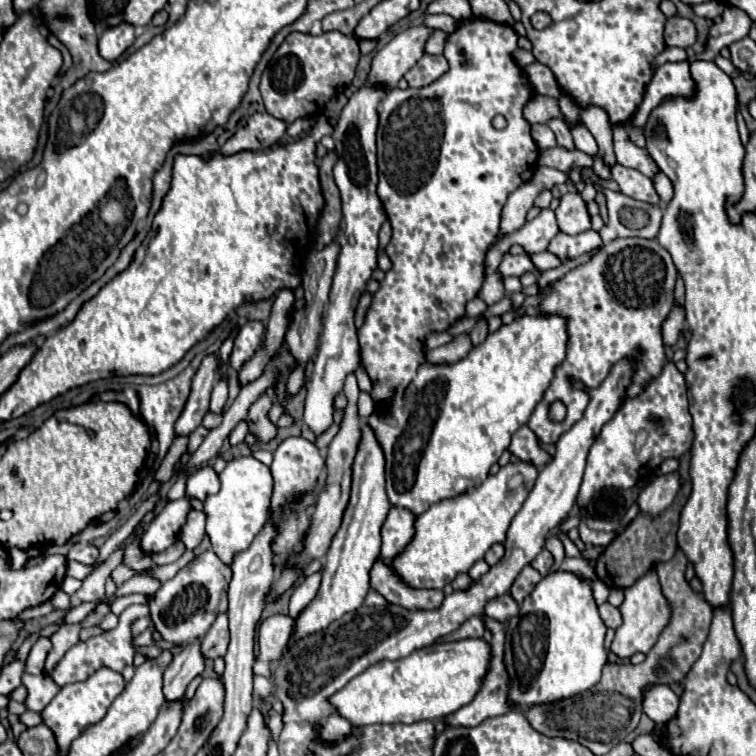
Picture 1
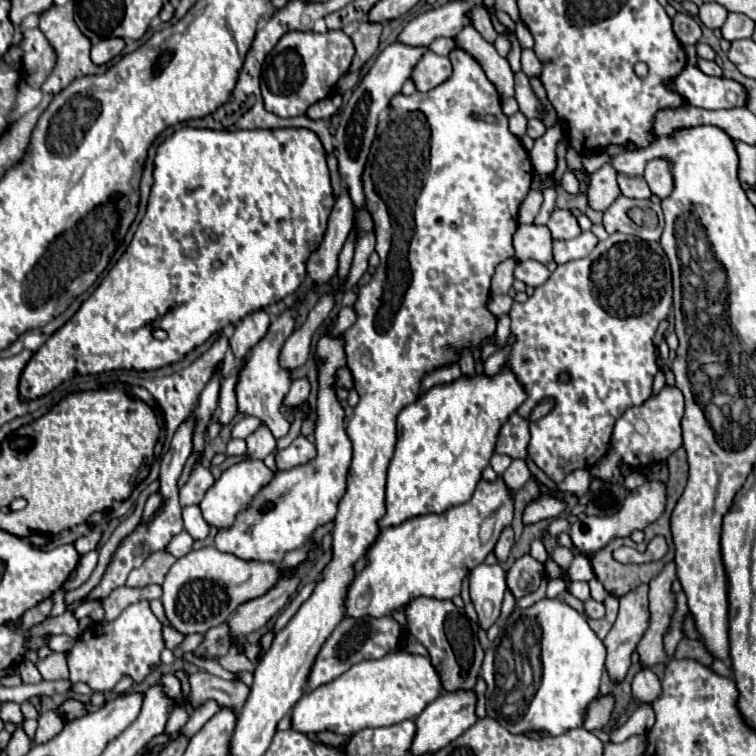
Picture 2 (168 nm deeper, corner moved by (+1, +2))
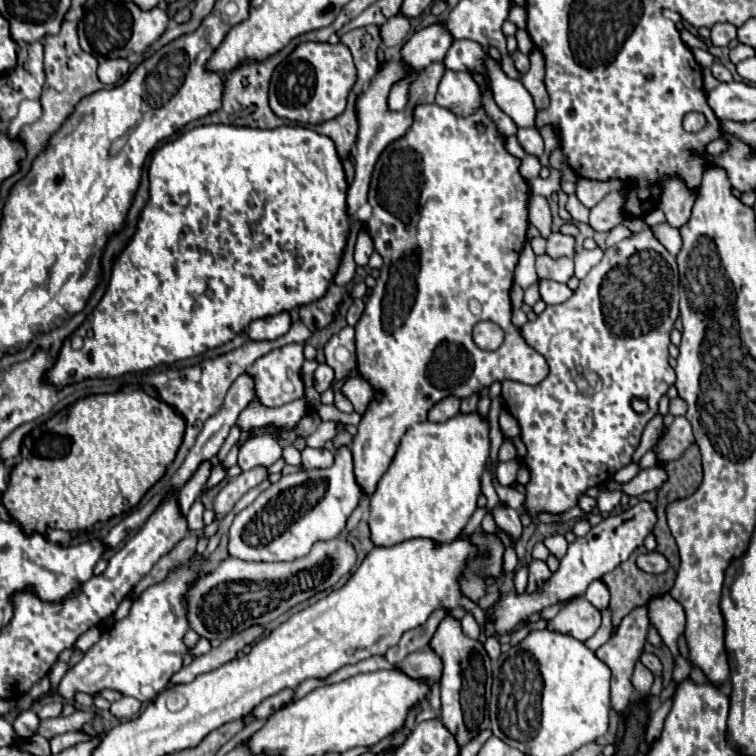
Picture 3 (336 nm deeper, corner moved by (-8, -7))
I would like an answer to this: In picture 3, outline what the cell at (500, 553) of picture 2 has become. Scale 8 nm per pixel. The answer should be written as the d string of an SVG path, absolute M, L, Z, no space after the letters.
M500 503L500 505L492 511L492 517L494 517L496 525L498 525L500 529L504 529L504 531L512 537L512 541L516 541L516 539L520 537L520 533L522 533L522 523L520 523L520 513L518 513L518 511L514 511L512 507Z

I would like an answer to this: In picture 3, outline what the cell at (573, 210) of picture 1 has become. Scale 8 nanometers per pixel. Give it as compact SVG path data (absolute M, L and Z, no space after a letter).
M552 233L546 241L546 255L552 259L572 257L574 255L574 237L568 237L562 233Z

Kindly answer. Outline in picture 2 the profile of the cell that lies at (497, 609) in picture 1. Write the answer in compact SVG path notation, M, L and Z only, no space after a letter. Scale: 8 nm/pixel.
M479 564L469 574L469 592L473 606L479 614L479 624L487 630L497 622L503 596L505 596L505 572L499 564Z

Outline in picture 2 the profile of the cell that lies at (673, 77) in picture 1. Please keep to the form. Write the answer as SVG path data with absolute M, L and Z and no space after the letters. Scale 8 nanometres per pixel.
M685 66L667 86L683 96L687 104L705 110L745 106L747 100L747 92L741 84L727 78L707 76L697 66Z

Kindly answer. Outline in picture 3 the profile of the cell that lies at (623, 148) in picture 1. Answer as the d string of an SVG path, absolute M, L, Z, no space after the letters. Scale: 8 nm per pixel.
M670 179L664 185L662 197L658 201L658 207L664 211L666 215L666 223L670 227L680 229L682 225L688 223L690 219L690 211L694 205L694 191L690 191L684 181L680 179Z

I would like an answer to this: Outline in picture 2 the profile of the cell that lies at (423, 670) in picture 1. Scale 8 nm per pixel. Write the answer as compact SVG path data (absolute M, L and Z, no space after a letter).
M399 650L379 660L355 664L339 676L339 680L305 694L291 710L291 726L303 734L331 730L335 734L353 736L363 728L391 726L415 718L427 708L427 704L431 704L431 700L439 698L441 692L443 682L431 664L431 658Z

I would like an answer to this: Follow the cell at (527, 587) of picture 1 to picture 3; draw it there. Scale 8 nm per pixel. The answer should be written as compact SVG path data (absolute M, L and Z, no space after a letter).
M532 561L530 563L530 577L528 577L528 593L534 593L536 589L540 589L540 585L544 585L550 577L550 569L544 561Z

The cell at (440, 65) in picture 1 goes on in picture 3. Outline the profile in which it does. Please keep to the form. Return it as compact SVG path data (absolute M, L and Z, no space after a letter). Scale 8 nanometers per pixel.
M446 69L438 93L436 105L450 109L458 117L466 117L482 109L482 91L480 85L472 79L470 73L452 73Z

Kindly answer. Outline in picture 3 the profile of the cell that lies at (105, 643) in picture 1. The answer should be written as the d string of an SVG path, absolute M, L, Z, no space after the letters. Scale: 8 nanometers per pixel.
M192 553L192 557L188 559L188 563L182 563L178 567L174 567L168 577L158 583L158 585L150 585L146 591L142 591L134 601L132 601L132 607L130 607L130 613L116 621L110 629L102 631L102 637L96 645L92 645L80 663L76 663L60 681L58 685L58 693L72 701L76 693L88 693L88 695L98 695L102 689L118 689L120 693L124 695L130 695L130 697L136 697L138 701L152 701L160 691L166 689L170 677L180 671L182 667L182 659L184 655L188 653L188 647L184 645L184 633L190 629L190 623L188 623L188 603L186 603L186 593L188 589L194 585L194 581L198 579L198 575L204 571L204 565L206 561L198 555L198 553Z

